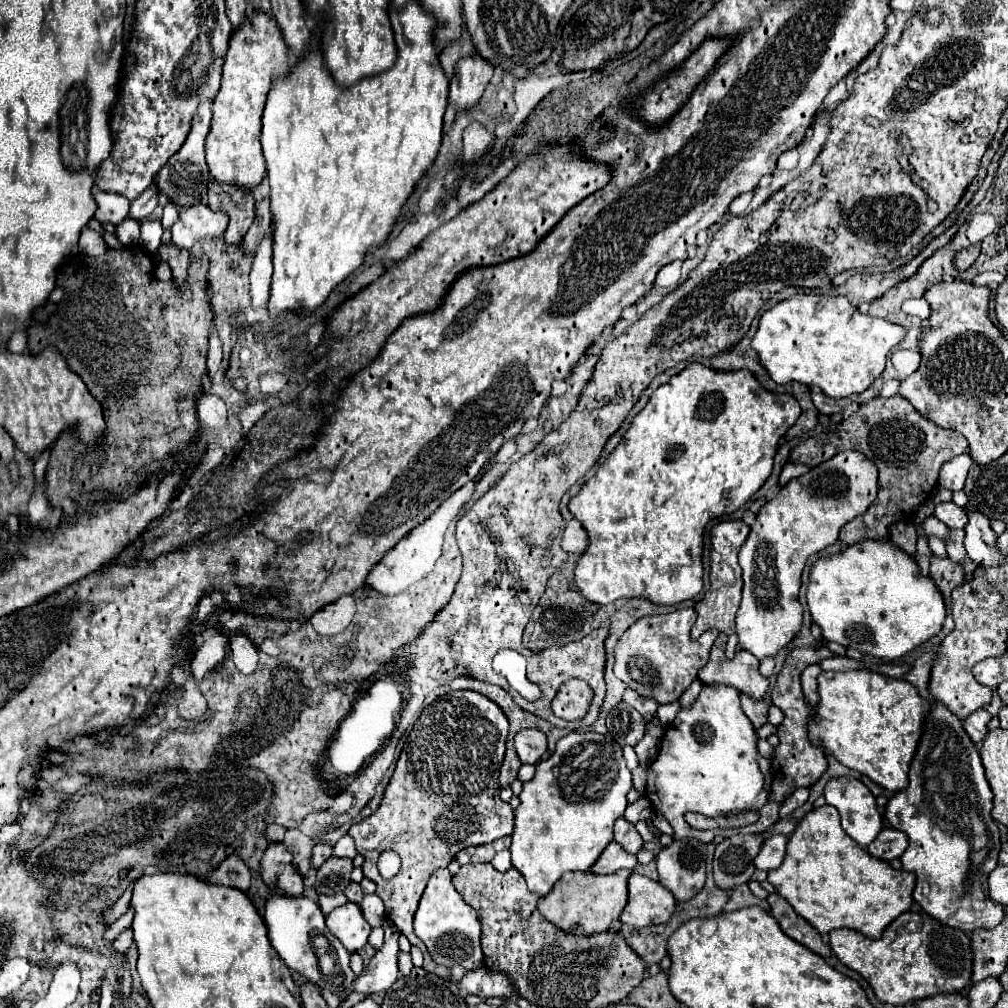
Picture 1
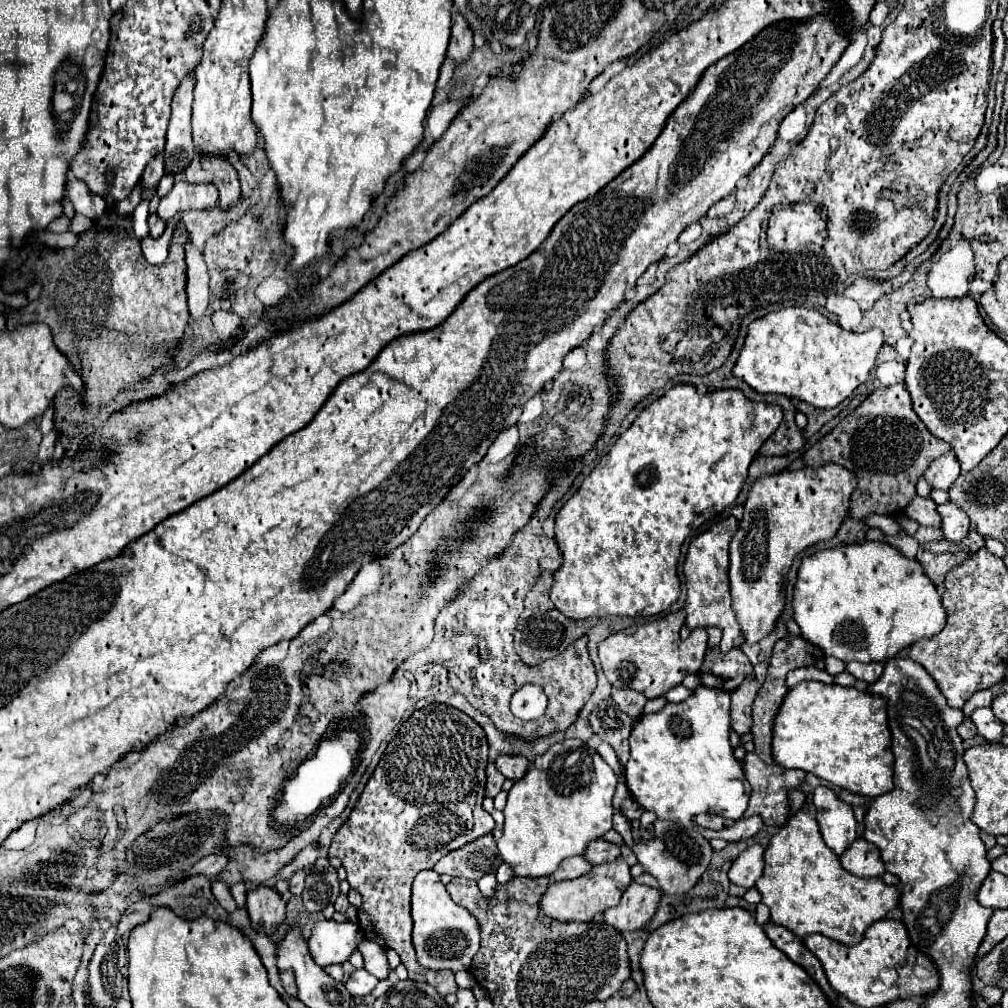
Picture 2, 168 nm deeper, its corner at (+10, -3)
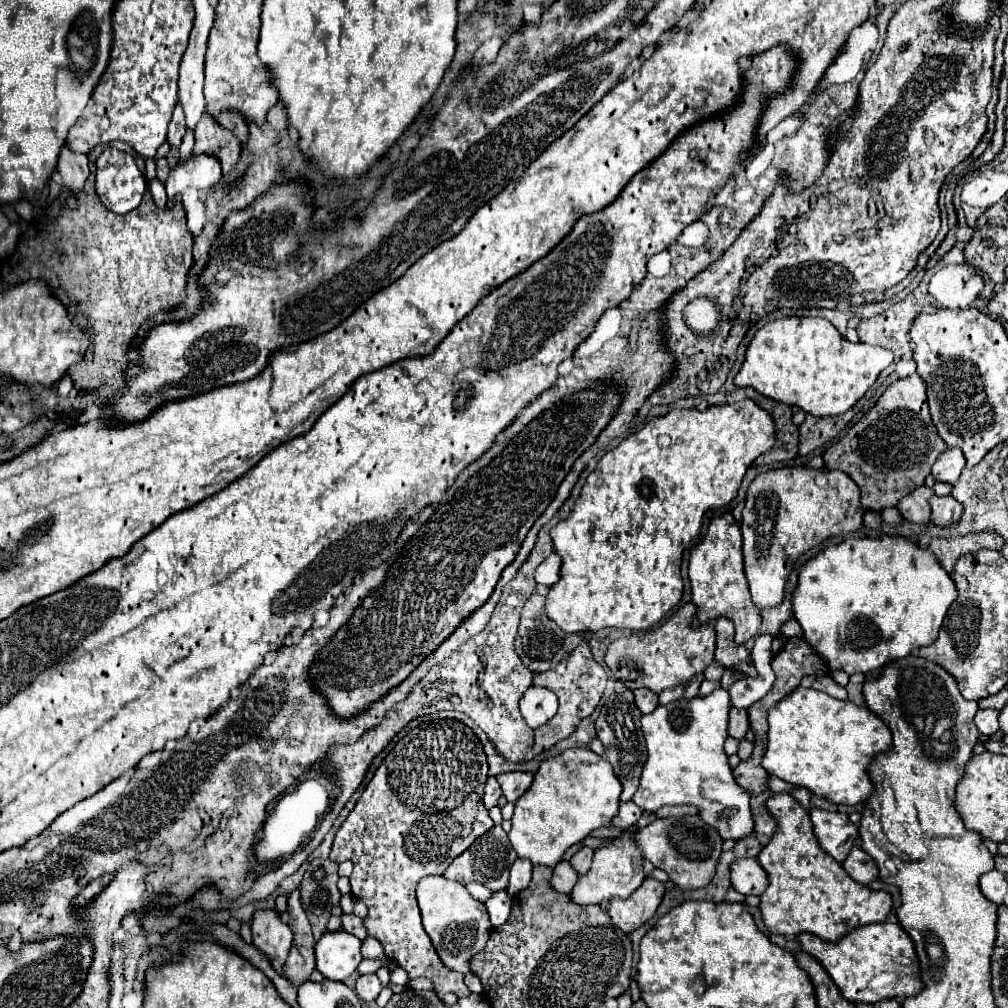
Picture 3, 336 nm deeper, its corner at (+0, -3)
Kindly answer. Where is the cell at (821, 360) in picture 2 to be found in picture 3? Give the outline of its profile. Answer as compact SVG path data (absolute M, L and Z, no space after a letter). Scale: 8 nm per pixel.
M787 316L767 322L753 336L745 362L735 376L737 386L753 386L767 398L799 406L813 416L847 412L893 362L893 352L881 346L849 342L825 318Z

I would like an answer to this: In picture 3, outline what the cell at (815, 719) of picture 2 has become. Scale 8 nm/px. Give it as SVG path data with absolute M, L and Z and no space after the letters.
M799 686L795 692L785 696L779 704L769 710L769 746L763 756L763 768L797 786L809 788L811 792L829 798L835 804L859 804L871 796L871 778L867 778L867 766L875 754L891 750L891 730L865 706L857 706L849 700L837 700L815 688Z

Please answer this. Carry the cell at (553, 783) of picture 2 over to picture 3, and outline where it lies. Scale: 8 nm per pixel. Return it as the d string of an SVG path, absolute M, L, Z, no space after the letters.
M587 746L569 748L557 756L551 756L541 762L541 766L533 778L533 784L515 802L515 814L511 818L513 826L509 832L511 846L519 858L527 858L533 864L543 864L543 866L555 868L561 862L567 848L571 848L573 844L587 838L593 830L611 826L611 820L619 812L619 796L621 796L621 782L619 782L619 778L615 778L611 764L605 758L591 752L591 748L587 748Z

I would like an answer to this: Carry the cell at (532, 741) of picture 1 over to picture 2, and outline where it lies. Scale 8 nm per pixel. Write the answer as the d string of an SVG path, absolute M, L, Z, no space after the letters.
M501 756L501 758L497 758L495 766L507 780L517 782L527 772L529 762L527 762L527 758L505 758L505 756Z

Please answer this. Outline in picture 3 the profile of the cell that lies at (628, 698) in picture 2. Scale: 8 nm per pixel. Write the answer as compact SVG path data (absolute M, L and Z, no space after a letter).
M639 688L633 694L635 694L635 704L641 710L641 714L651 714L651 710L655 710L655 706L659 704L657 702L657 694L653 694L647 688Z

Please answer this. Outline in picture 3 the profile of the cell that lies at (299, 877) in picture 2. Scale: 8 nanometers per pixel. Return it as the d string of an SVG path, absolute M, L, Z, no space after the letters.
M299 888L289 894L289 926L295 934L295 938L293 938L289 958L283 966L283 976L289 978L293 986L299 986L315 970L315 952L313 952L315 940L311 934L311 924L301 906Z

